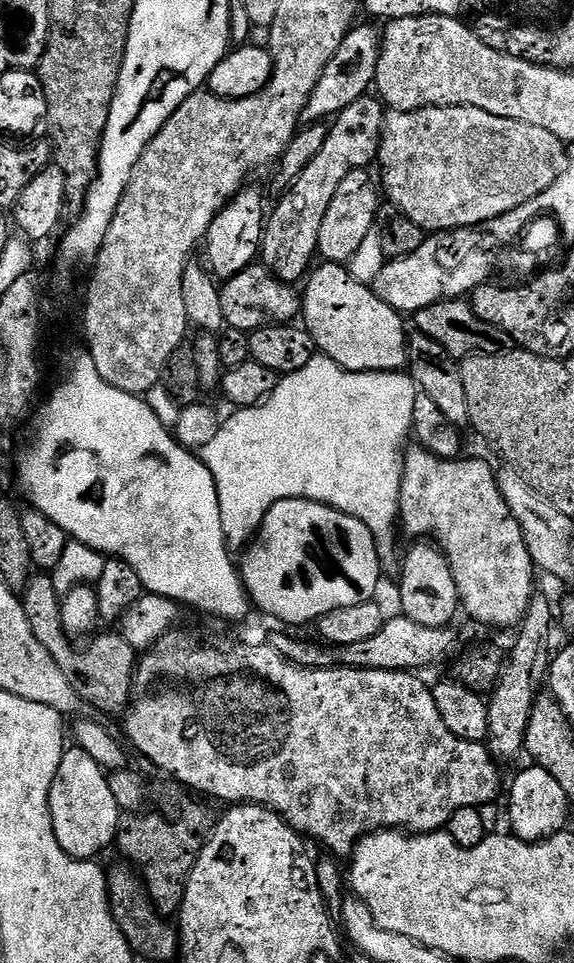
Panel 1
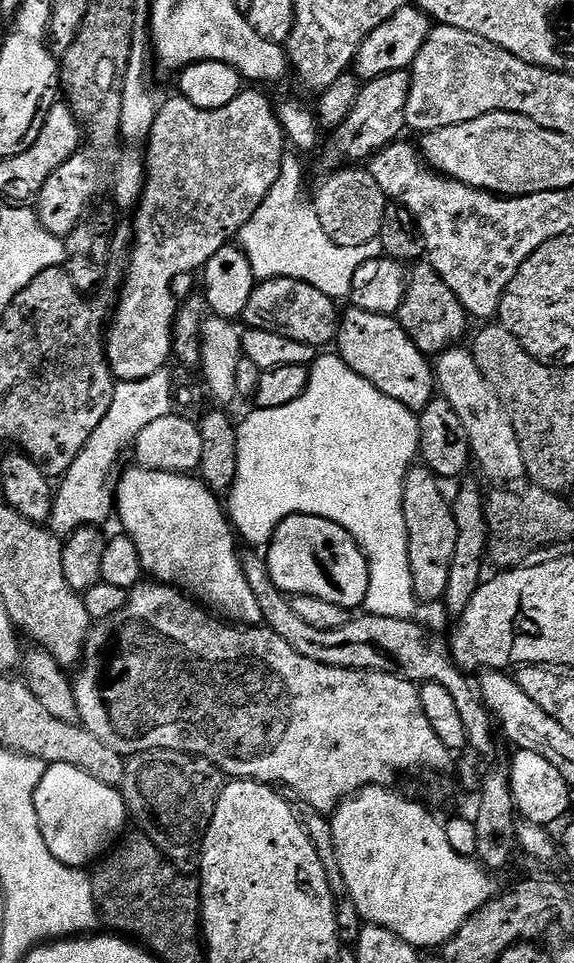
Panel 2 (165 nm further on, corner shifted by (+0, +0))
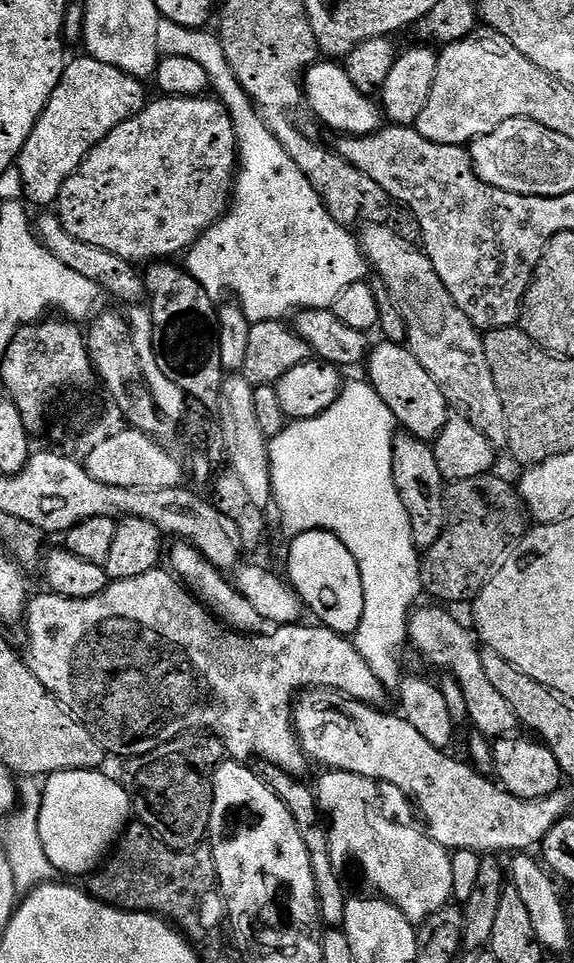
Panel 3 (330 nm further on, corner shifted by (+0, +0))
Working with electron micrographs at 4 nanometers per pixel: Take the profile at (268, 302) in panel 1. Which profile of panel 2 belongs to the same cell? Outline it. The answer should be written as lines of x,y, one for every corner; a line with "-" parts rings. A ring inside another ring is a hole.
274,278
261,280
246,302
242,320
248,328
270,330
282,334
282,338
294,338
294,342
306,342
310,347
320,350
323,344
331,345
340,329
342,315
337,301
332,300
322,290
294,278

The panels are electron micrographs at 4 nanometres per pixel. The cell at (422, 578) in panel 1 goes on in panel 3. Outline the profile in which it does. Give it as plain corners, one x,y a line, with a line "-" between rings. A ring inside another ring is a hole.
401,431
394,438
392,447
392,473
394,486
402,498
402,506
406,506
406,514
410,518
412,537
417,549
427,550
434,546
443,532
446,487
442,470
438,470
438,462
434,458
432,444
427,440
411,436
409,432

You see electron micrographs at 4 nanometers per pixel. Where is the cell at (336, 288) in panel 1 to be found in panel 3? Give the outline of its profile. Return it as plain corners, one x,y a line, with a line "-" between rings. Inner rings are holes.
380,342
373,347
366,357
366,369
368,368
367,383
390,406
397,425
403,431
419,440
435,441
437,434
446,426
446,418
450,414
448,399
442,394
440,387
422,370
422,362
414,358
414,354
404,344

